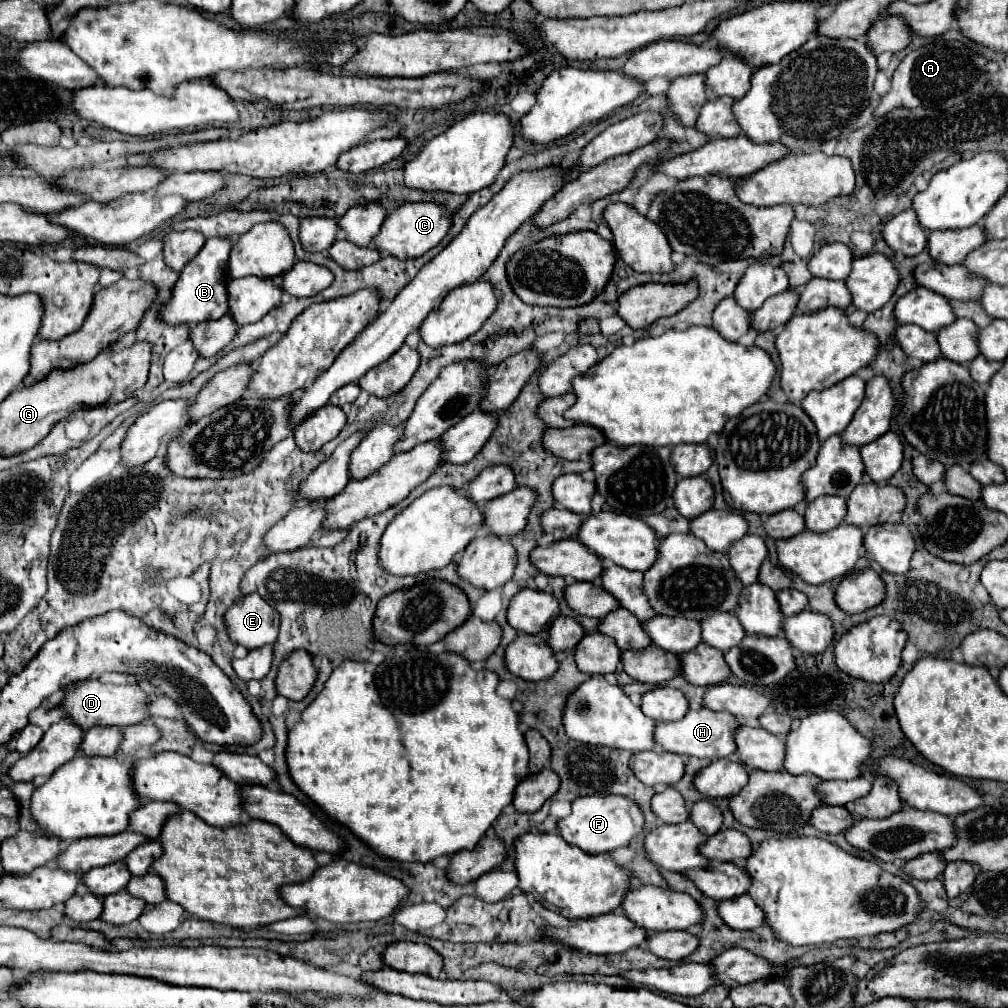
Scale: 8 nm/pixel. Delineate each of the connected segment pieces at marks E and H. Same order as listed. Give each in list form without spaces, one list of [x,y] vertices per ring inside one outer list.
[[[256,593],[244,595],[224,613],[228,637],[246,649],[258,649],[276,641],[278,613]]]
[[[698,709],[688,711],[684,719],[674,723],[658,723],[654,729],[654,741],[656,745],[662,745],[664,751],[672,751],[678,755],[688,753],[714,753],[714,757],[728,757],[736,751],[734,745],[734,729],[738,727],[738,721],[730,713],[716,713],[710,709]]]

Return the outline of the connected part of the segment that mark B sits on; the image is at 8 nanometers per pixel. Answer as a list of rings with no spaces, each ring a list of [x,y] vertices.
[[[212,237],[204,243],[200,253],[182,269],[180,279],[174,285],[172,299],[162,309],[160,317],[168,323],[204,323],[212,319],[220,319],[226,313],[228,305],[228,289],[226,289],[226,261],[232,251],[234,239]]]

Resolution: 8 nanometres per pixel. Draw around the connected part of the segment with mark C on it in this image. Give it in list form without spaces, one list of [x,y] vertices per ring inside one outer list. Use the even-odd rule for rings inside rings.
[[[420,201],[420,203],[404,203],[392,213],[388,213],[388,219],[384,221],[378,237],[374,239],[376,249],[380,253],[388,251],[398,259],[406,257],[420,257],[428,249],[436,247],[452,227],[452,211],[446,209],[446,205],[434,203],[434,201]]]

